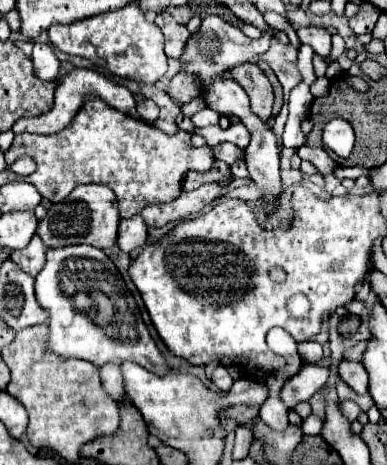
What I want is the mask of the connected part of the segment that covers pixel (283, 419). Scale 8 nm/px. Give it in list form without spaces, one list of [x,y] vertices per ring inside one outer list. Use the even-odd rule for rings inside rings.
[[[270,390],[268,400],[260,406],[260,418],[274,430],[286,430],[288,426],[288,408],[280,398],[280,392]]]

